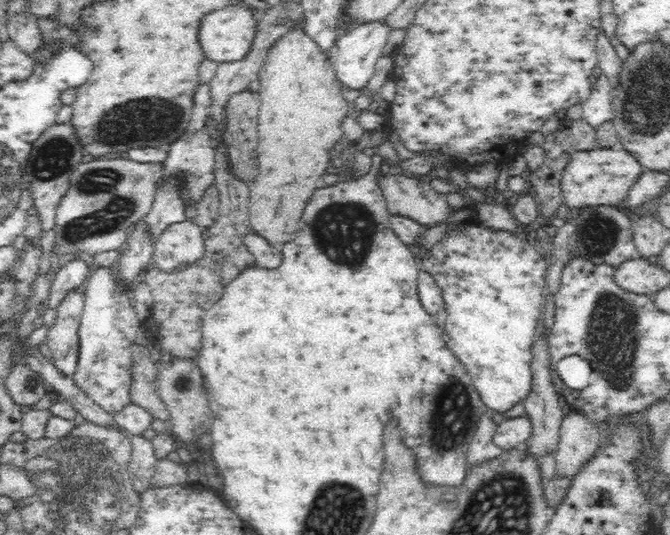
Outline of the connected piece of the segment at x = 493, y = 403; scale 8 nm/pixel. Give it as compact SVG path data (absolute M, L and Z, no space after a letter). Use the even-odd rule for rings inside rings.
M474 222L462 232L447 234L426 254L417 254L420 269L429 272L443 292L446 309L443 339L471 376L482 403L494 412L510 410L531 391L532 346L541 328L548 264L542 247L528 244L527 234L528 231L507 232Z

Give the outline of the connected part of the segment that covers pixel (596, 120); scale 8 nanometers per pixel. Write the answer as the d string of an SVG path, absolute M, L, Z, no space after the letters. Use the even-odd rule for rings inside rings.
M601 73L597 76L589 97L582 102L582 119L595 129L611 121L614 118L613 97L610 81L604 73Z

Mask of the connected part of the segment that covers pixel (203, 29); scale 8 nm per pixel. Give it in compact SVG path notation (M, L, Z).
M230 4L226 8L212 12L200 24L198 41L205 58L217 63L238 62L242 60L252 46L256 34L259 13L251 7L246 8L240 4Z

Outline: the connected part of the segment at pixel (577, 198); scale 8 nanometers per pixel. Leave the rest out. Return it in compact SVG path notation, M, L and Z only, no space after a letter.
M624 148L573 152L560 180L563 203L574 212L598 205L619 206L643 171L641 162Z

